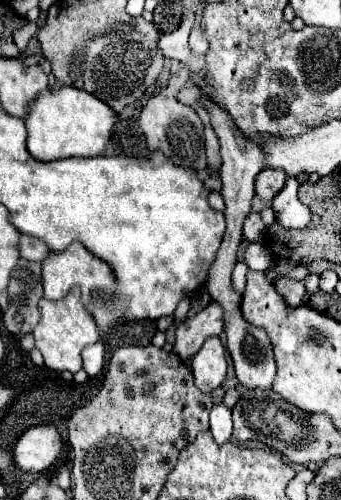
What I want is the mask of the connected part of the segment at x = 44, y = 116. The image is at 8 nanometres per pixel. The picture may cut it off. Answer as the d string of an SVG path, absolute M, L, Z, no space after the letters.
M62 86L60 90L46 90L38 96L26 116L28 152L42 162L70 158L70 156L100 156L110 142L112 128L118 122L116 112L96 96L74 86Z

